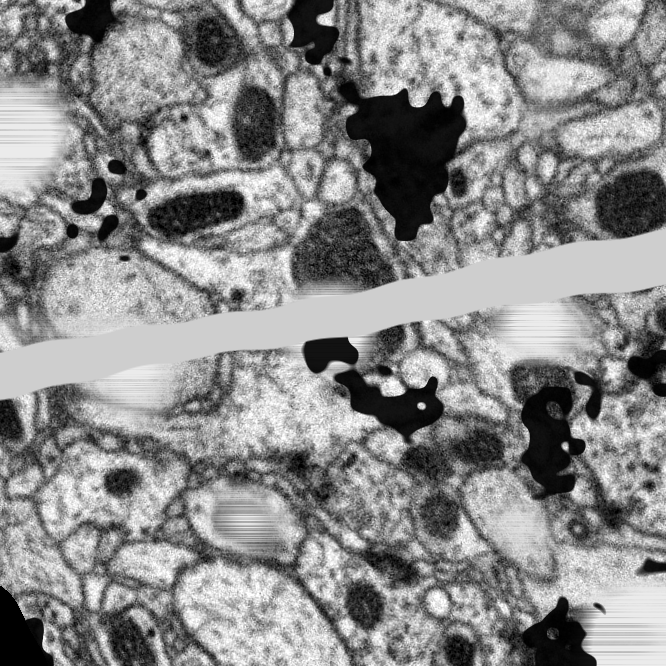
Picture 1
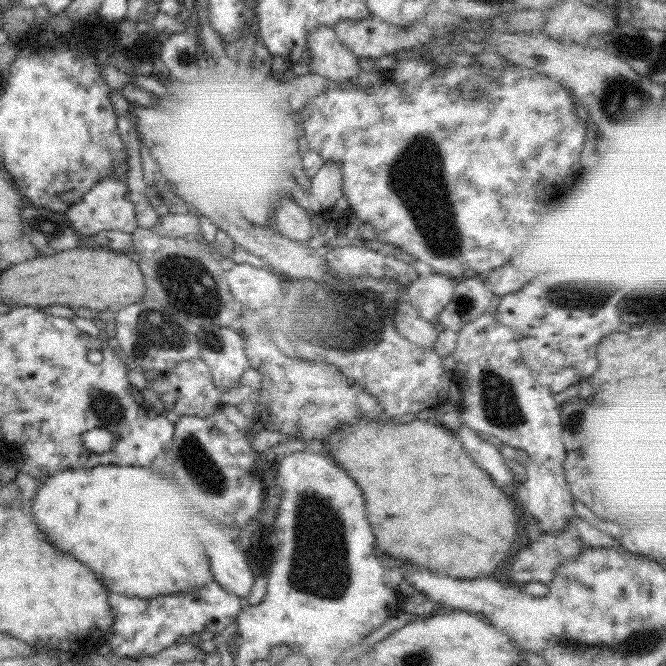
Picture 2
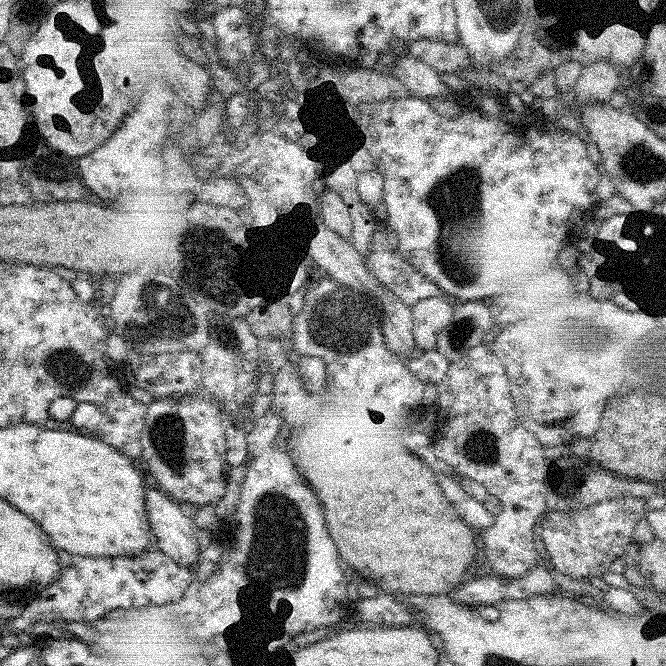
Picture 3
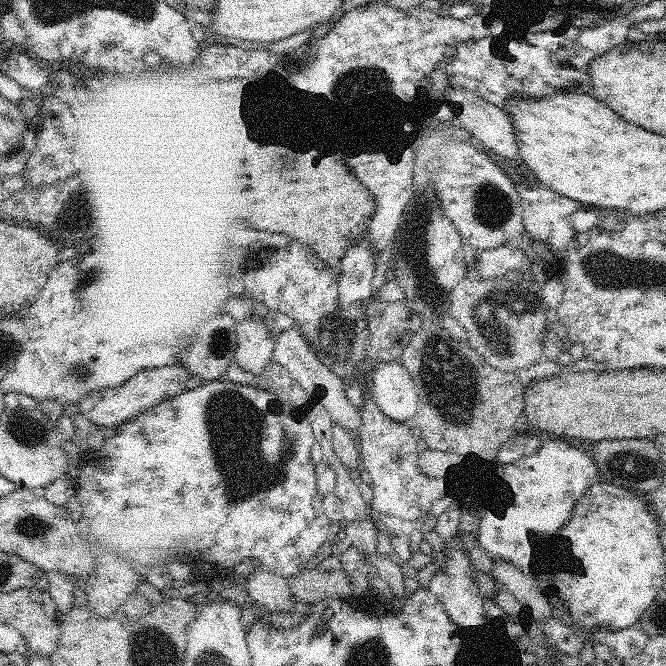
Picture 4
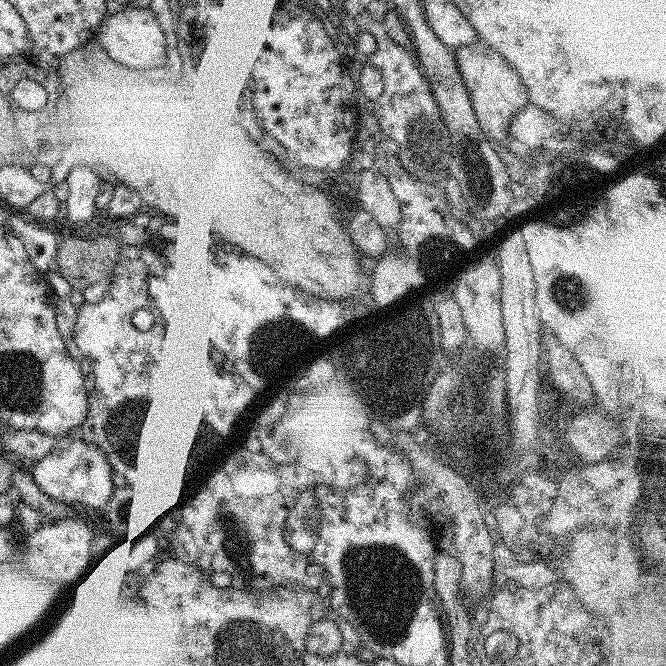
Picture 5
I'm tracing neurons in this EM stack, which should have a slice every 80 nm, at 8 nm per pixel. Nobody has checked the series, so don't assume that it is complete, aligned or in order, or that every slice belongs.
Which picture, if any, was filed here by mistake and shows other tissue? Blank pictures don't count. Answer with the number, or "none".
5

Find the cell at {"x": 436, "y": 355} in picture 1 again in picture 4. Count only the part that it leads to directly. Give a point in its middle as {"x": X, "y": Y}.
{"x": 392, "y": 389}

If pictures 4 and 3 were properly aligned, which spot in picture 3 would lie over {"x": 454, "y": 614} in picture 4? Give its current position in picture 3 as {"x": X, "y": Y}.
{"x": 241, "y": 36}

